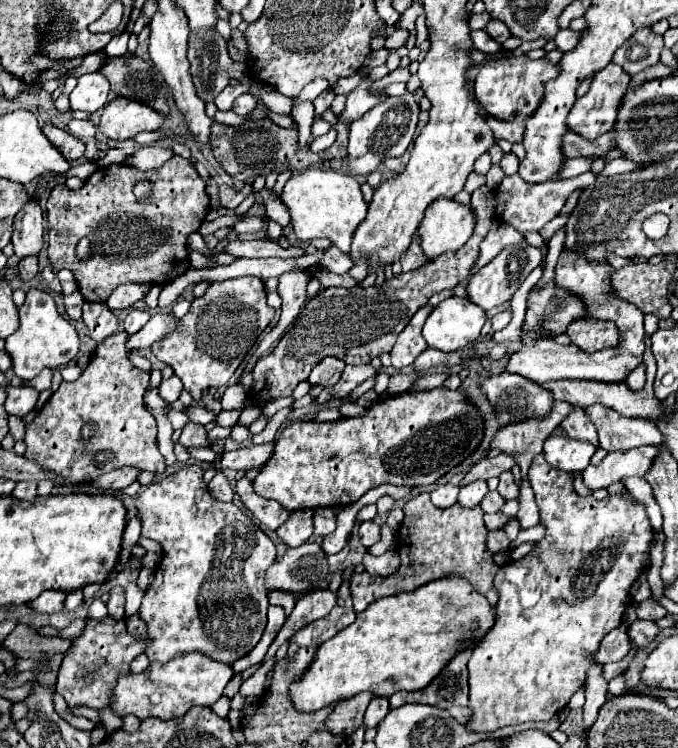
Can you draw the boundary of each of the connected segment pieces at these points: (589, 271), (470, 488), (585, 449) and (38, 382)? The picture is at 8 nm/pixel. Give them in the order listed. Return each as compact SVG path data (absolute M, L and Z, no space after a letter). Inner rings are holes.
M562 251L558 265L556 265L556 285L562 289L568 289L576 297L582 297L584 305L588 307L586 311L592 317L600 319L612 319L622 337L620 345L608 351L598 351L594 355L584 353L578 347L566 347L558 345L552 339L540 339L534 341L534 345L524 345L522 349L514 351L508 357L506 371L528 377L538 383L548 383L548 381L560 381L560 379L596 379L596 381L606 381L606 383L618 383L628 377L632 369L636 369L642 363L642 353L644 353L644 315L640 309L630 305L628 301L620 299L618 293L614 293L612 287L612 267L606 263L594 263L594 261L582 261L580 257L574 257L574 253Z
M476 479L470 485L464 485L460 489L458 503L462 503L464 507L476 507L476 505L480 505L480 501L484 499L486 493L488 493L488 483L484 479Z
M550 435L544 441L544 457L546 461L560 471L580 473L588 467L590 457L594 455L596 447L586 441L574 441L562 435Z
M44 369L38 377L34 377L34 379L30 381L30 385L32 385L34 389L38 389L38 391L44 391L44 389L50 387L50 381L52 381L52 369Z

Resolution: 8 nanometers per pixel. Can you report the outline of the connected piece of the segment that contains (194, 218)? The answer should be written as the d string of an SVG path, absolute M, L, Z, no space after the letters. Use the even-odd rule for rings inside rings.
M178 155L152 171L138 171L130 165L100 167L78 191L56 185L46 203L50 229L48 259L52 269L74 271L86 301L106 301L122 283L166 285L190 269L188 235L198 231L210 209L204 187L194 165ZM138 179L156 183L152 197L142 203L132 197L132 185ZM82 237L88 237L92 243L92 259L88 263L78 263L74 253Z

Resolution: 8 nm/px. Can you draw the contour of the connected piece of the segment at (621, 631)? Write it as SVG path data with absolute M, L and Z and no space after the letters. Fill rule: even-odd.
M622 623L620 627L616 627L614 631L610 631L598 651L598 661L602 663L614 663L614 661L622 661L632 649L630 637L626 633L626 625Z

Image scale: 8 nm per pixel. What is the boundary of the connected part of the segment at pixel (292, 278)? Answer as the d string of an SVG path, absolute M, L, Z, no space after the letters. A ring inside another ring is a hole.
M290 271L290 273L284 273L278 277L278 295L282 297L282 315L280 315L280 321L276 323L276 327L260 342L244 369L241 383L246 393L252 387L252 372L257 361L264 352L270 349L274 341L278 341L282 337L282 333L288 329L288 325L300 315L300 311L306 303L306 285L308 285L308 277L304 275L304 271Z

